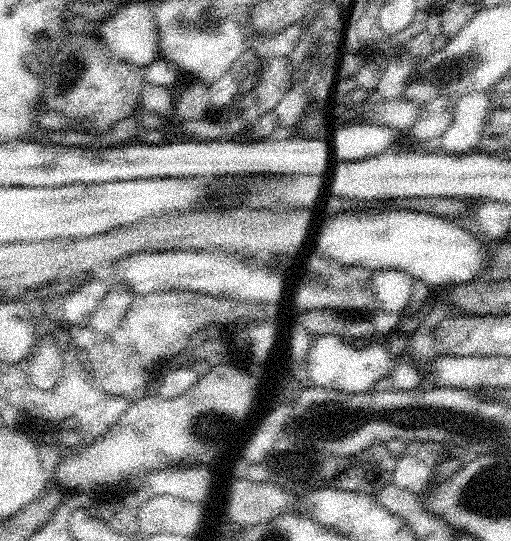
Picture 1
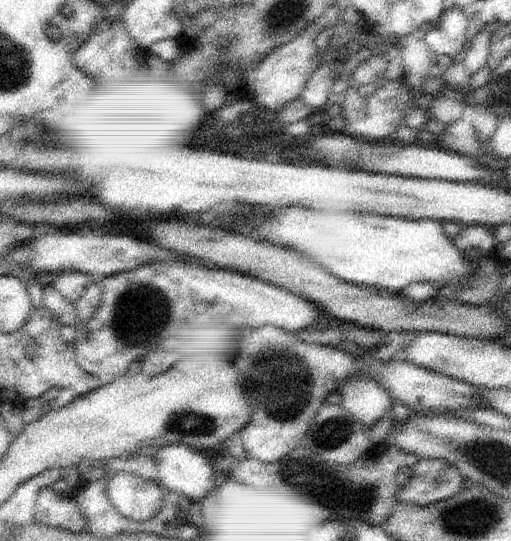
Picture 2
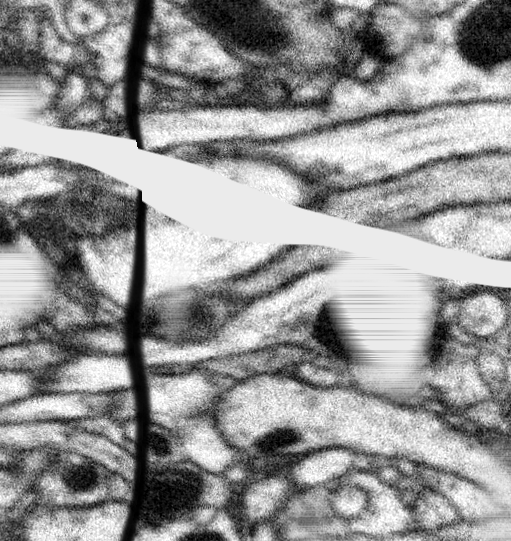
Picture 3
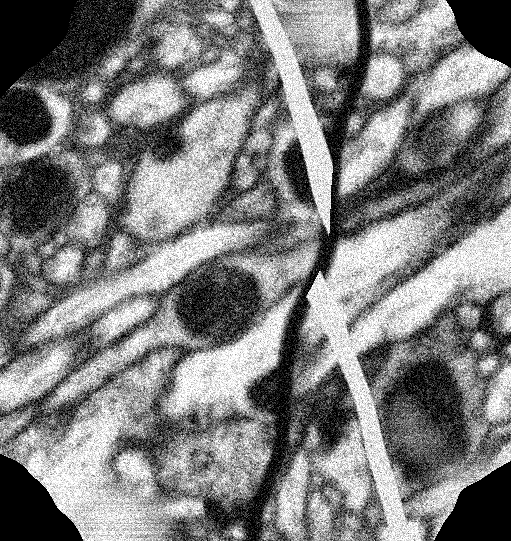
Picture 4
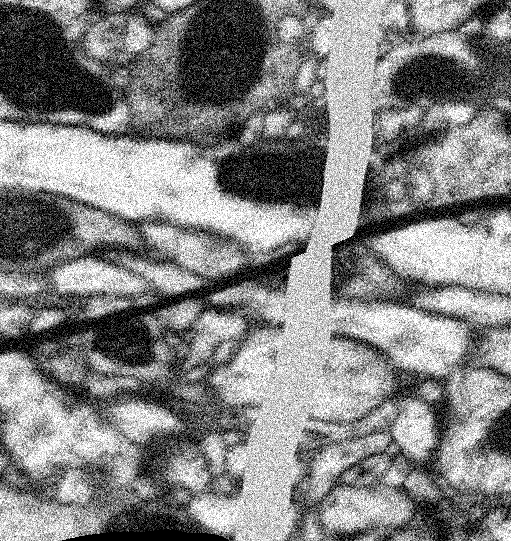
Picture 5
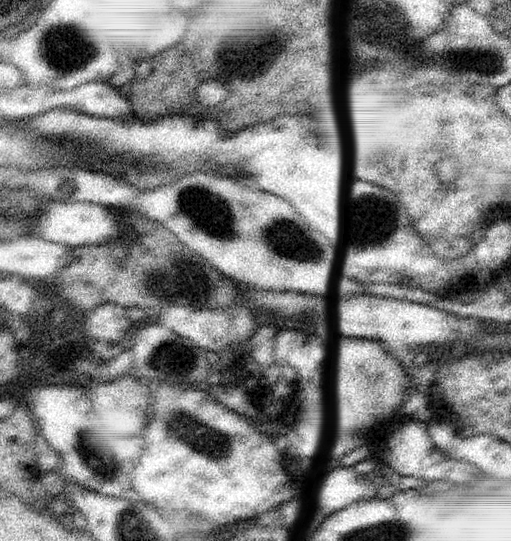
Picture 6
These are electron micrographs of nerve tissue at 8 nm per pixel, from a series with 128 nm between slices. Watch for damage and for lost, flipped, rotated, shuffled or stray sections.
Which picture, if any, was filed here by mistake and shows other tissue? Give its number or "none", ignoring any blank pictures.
none

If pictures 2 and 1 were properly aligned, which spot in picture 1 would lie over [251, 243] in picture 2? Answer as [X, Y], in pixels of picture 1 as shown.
[269, 249]

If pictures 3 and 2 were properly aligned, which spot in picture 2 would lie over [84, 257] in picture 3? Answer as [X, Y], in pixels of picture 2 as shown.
[437, 236]

